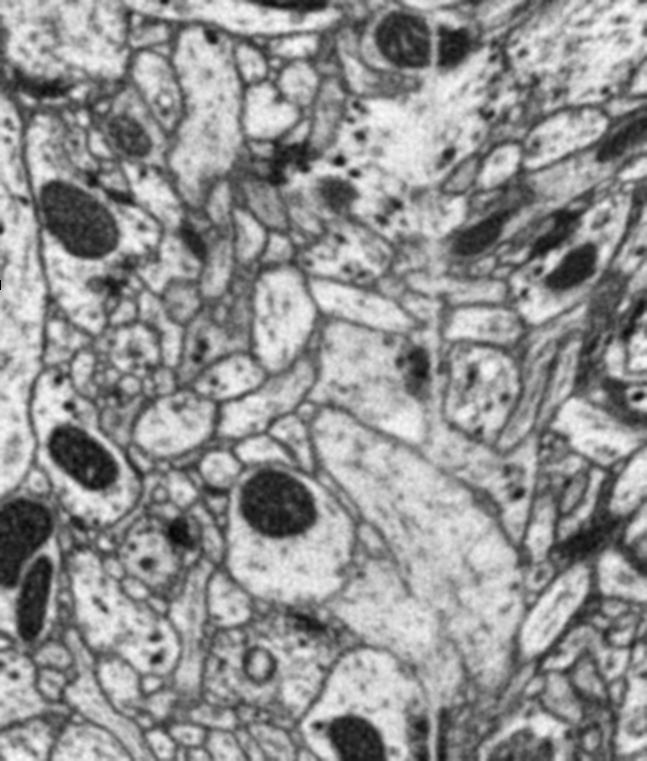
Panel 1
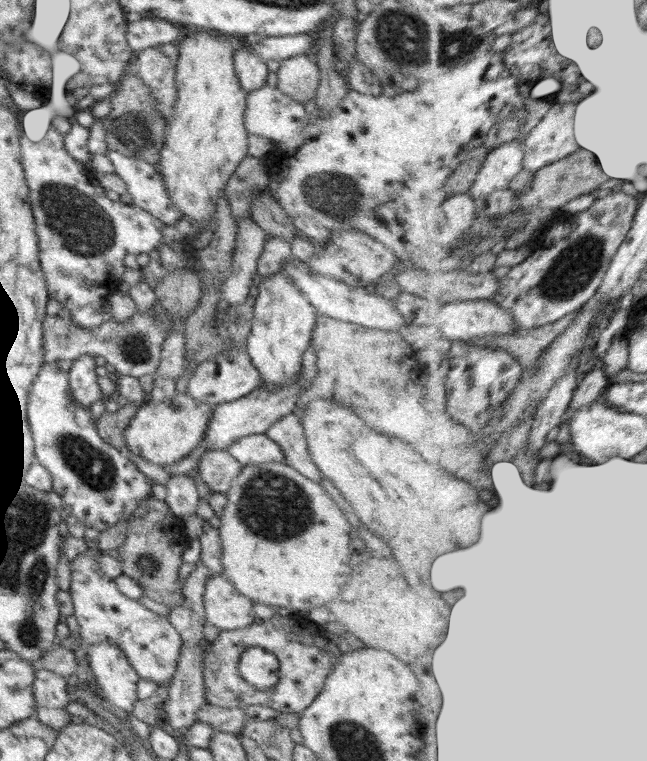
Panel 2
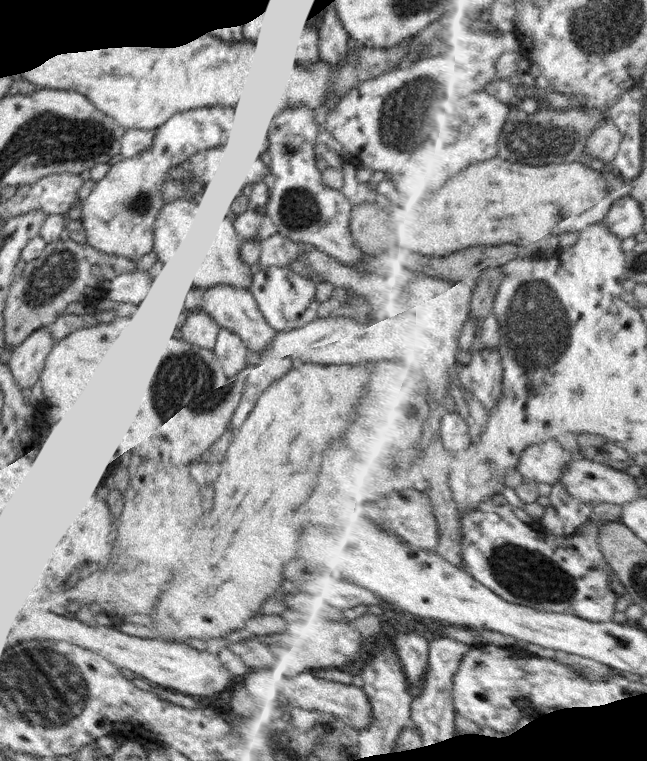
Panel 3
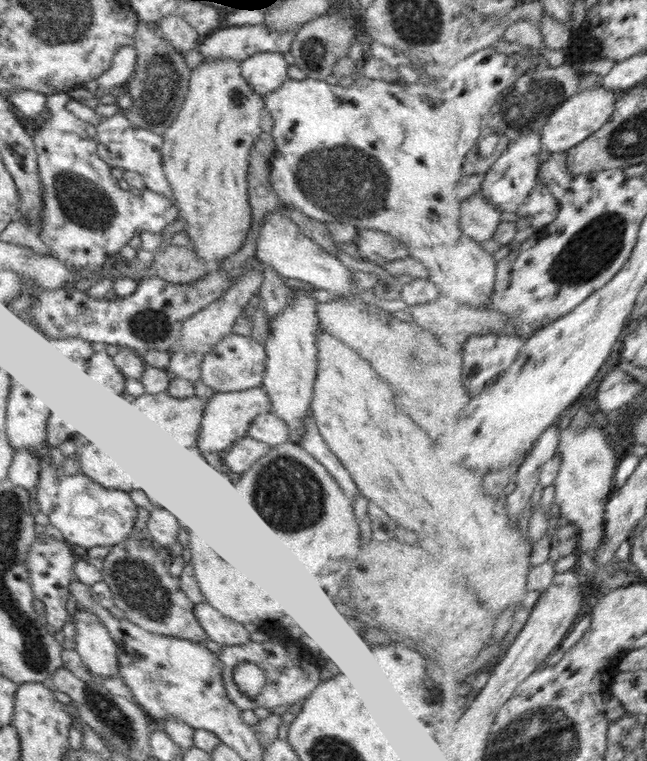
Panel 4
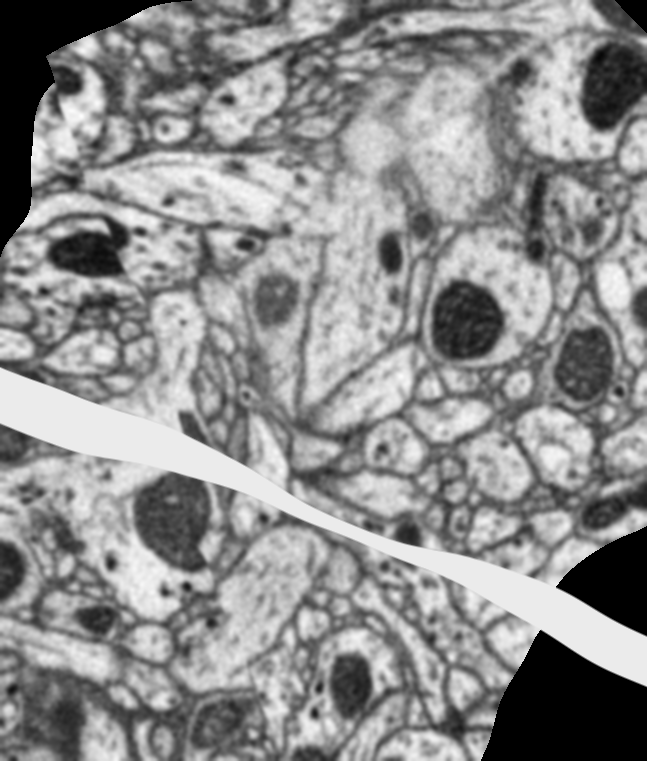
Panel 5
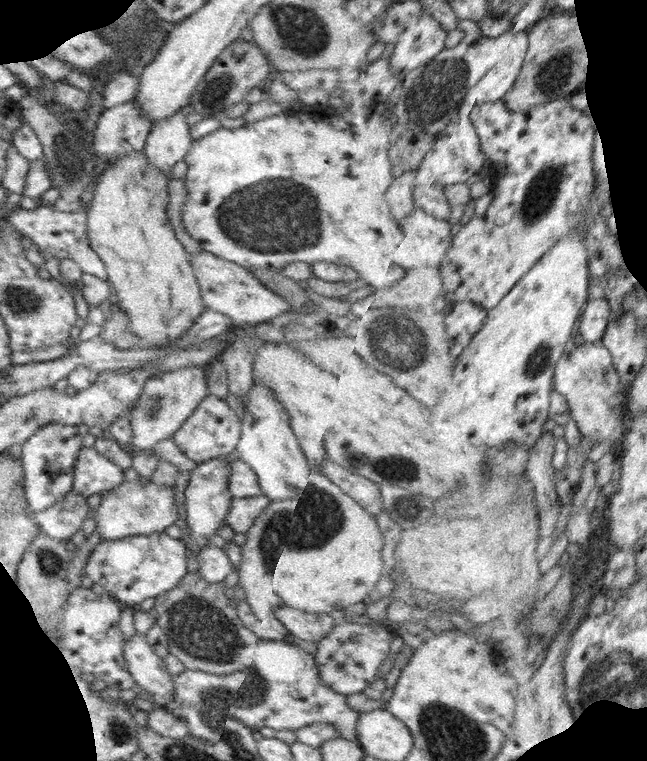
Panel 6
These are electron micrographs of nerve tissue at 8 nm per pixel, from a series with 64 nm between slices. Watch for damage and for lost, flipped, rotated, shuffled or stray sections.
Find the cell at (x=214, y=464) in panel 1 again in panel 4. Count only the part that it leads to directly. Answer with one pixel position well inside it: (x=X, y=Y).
(x=242, y=455)

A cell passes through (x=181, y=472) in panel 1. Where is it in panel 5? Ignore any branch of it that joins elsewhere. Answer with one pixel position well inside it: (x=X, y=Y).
(x=518, y=386)

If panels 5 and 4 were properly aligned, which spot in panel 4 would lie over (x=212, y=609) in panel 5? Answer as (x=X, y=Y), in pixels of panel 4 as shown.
(x=250, y=149)

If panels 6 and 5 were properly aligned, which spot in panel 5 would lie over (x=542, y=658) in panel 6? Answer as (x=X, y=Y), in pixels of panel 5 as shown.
(x=506, y=32)

